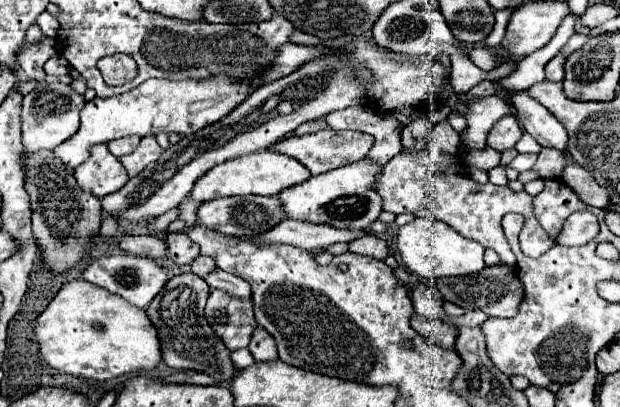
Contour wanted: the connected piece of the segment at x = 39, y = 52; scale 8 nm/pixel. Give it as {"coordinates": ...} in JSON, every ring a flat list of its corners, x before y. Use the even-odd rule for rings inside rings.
{"coordinates":[[44,38,42,42,36,42,36,44,24,44,18,52,18,64,24,72,26,78,30,80,38,80,42,82,46,78,42,66,44,62,56,54,56,48,54,48,56,40,54,38]]}

